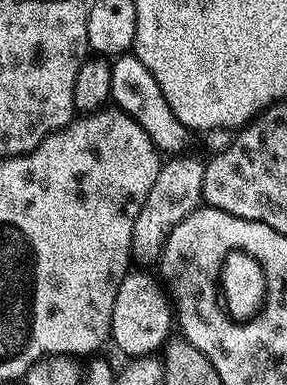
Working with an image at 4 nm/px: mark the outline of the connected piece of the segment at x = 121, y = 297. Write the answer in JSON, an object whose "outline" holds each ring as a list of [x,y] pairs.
{"outline":[[[139,272],[128,273],[118,287],[111,319],[112,343],[125,353],[126,357],[145,356],[158,351],[168,339],[173,326],[173,308],[164,287],[156,277]]]}

